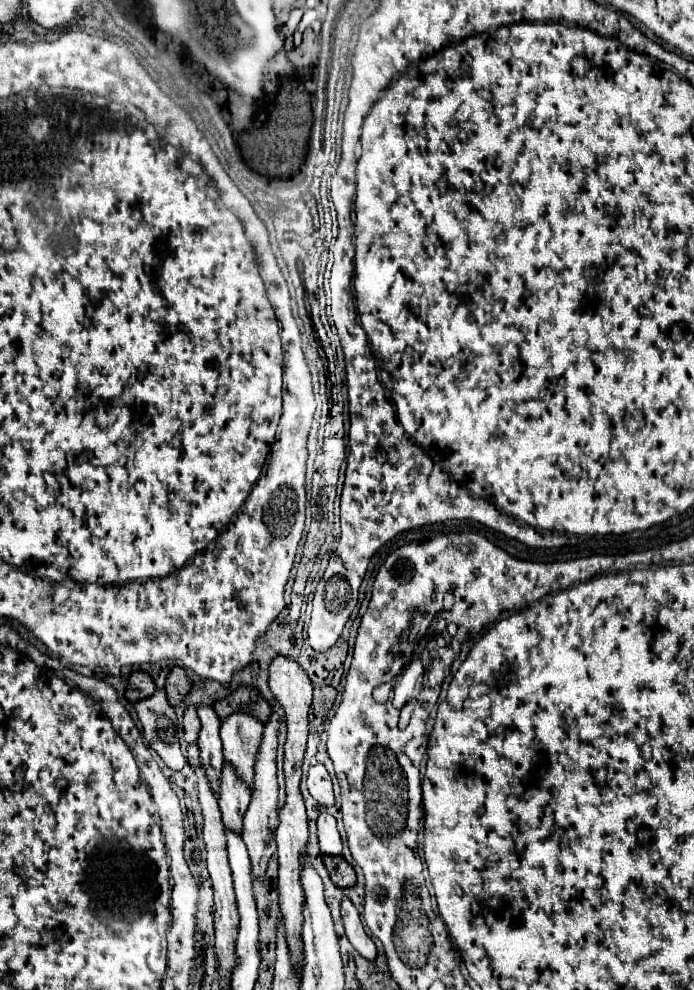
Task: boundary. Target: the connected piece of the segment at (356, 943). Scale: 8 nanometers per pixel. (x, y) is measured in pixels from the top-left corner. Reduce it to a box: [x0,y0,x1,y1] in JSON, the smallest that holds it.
[341,899,377,961]

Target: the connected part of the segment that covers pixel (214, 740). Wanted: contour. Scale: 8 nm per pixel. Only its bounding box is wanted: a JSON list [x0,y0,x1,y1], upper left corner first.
[197,705,223,795]

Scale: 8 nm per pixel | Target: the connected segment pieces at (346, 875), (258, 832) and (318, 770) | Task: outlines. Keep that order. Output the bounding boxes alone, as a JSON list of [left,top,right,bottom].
[[323,855,355,887],[243,713,281,877],[307,765,335,807]]

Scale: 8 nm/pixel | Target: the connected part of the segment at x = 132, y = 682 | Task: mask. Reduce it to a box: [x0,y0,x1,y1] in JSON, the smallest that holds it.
[125,671,155,701]

